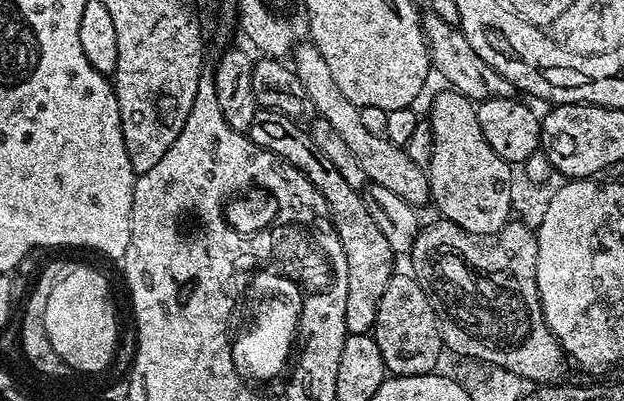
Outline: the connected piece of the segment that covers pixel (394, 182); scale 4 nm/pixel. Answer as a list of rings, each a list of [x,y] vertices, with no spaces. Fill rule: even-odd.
[[[301,42],[291,53],[291,67],[303,86],[306,88],[306,98],[309,100],[312,111],[318,117],[331,126],[335,126],[335,131],[343,137],[343,142],[359,158],[359,166],[363,166],[363,174],[370,185],[379,185],[386,190],[391,190],[404,202],[414,206],[429,204],[431,191],[429,189],[429,173],[424,167],[415,162],[405,153],[404,148],[395,146],[382,133],[367,130],[361,121],[361,109],[355,106],[343,95],[343,90],[331,78],[331,70],[327,67],[327,61],[323,54],[311,42]],[[293,60],[293,61],[292,61]]]

